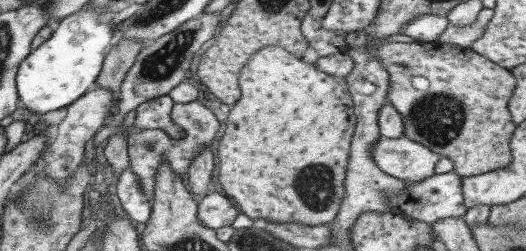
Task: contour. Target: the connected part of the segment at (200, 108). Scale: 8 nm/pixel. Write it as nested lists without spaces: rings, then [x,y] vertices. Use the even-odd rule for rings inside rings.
[[[197,100],[189,103],[174,103],[170,109],[170,119],[177,127],[183,129],[182,137],[170,138],[161,129],[138,129],[134,125],[129,127],[126,150],[128,151],[130,172],[136,175],[139,187],[149,201],[152,201],[156,167],[161,162],[165,162],[181,178],[182,174],[186,173],[191,158],[196,156],[201,148],[210,145],[219,129],[219,121],[215,115]]]

